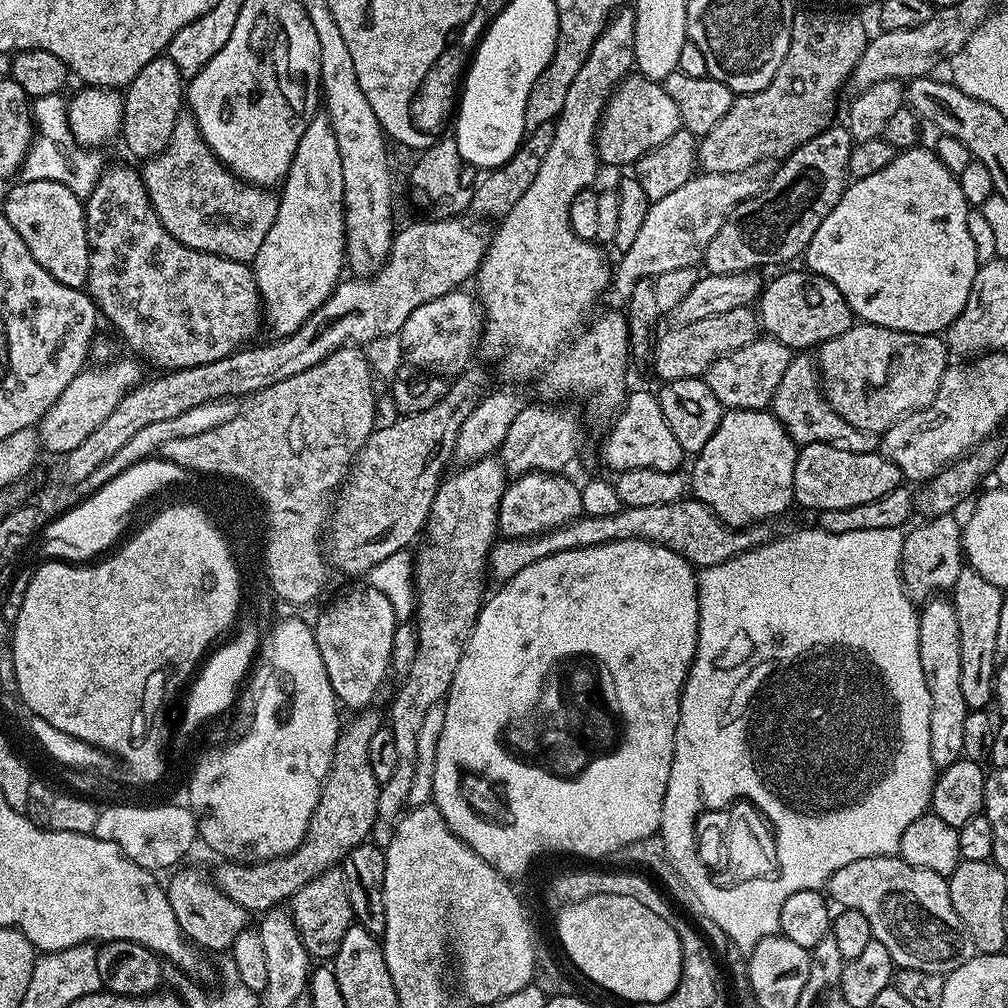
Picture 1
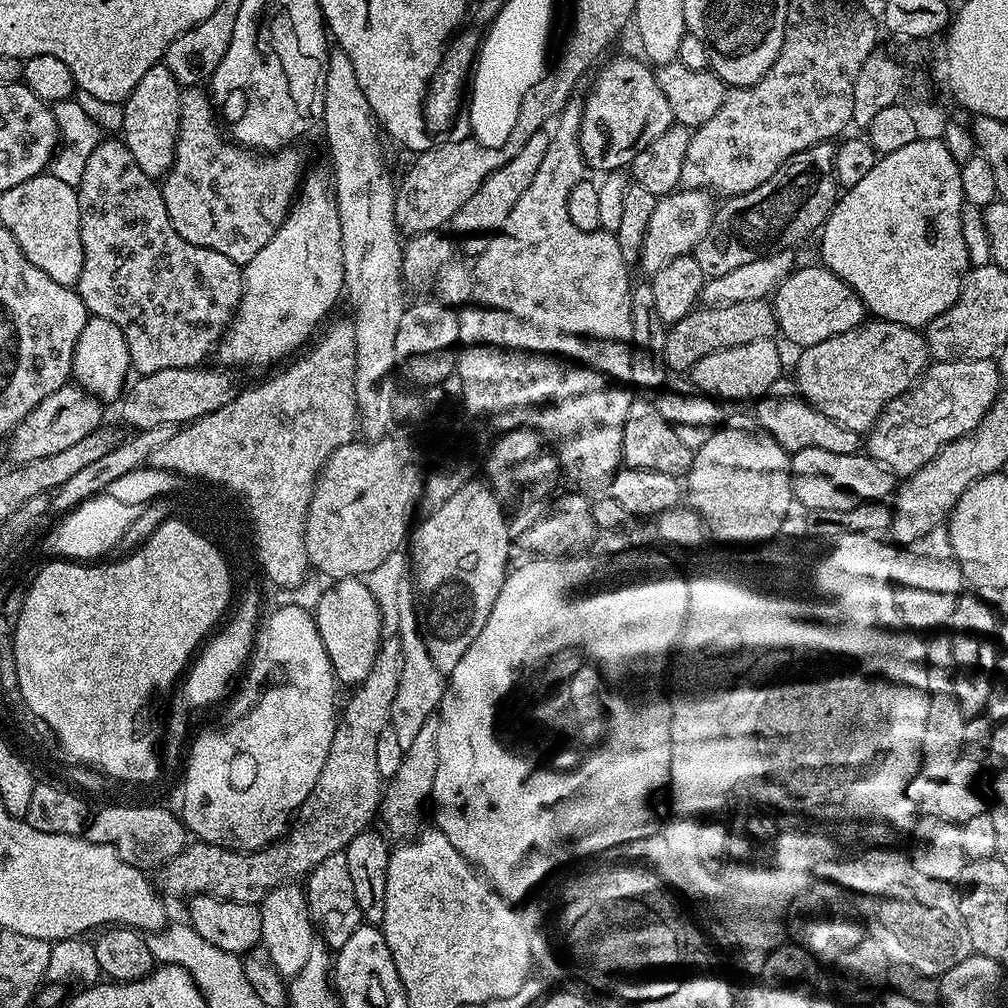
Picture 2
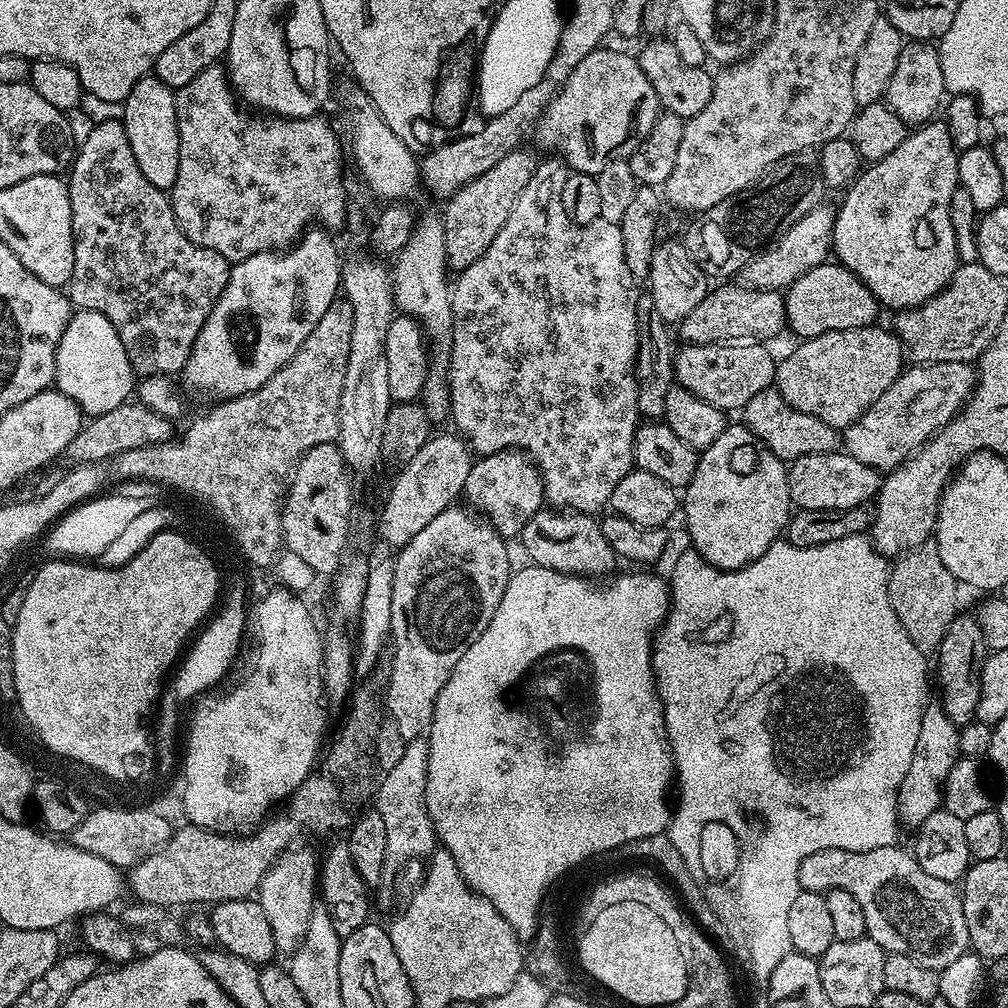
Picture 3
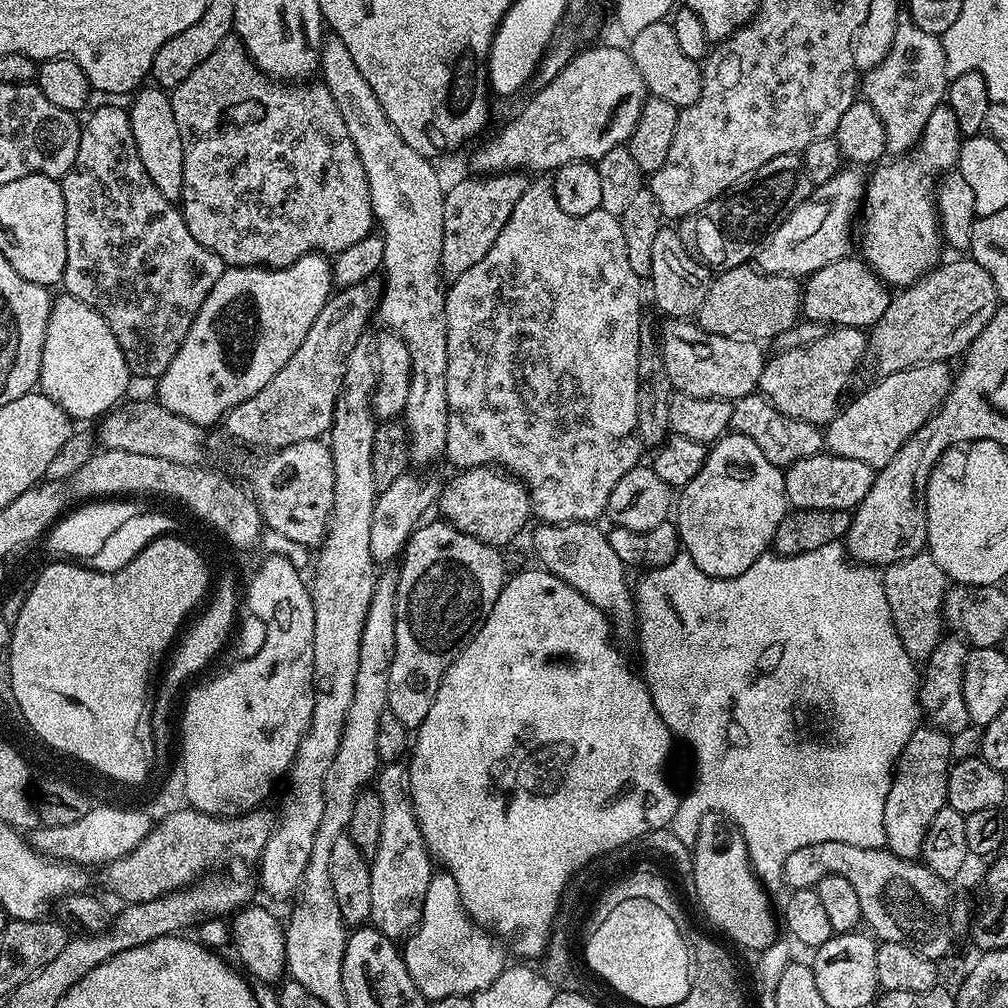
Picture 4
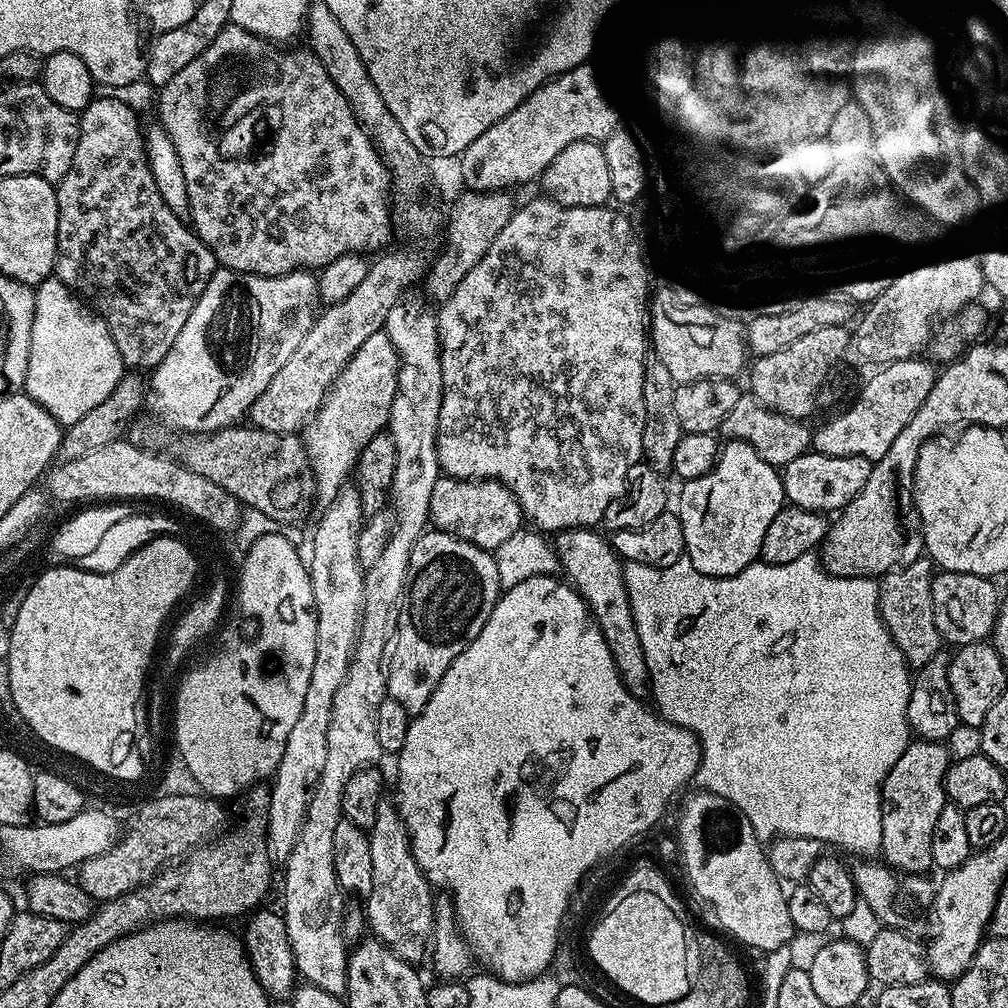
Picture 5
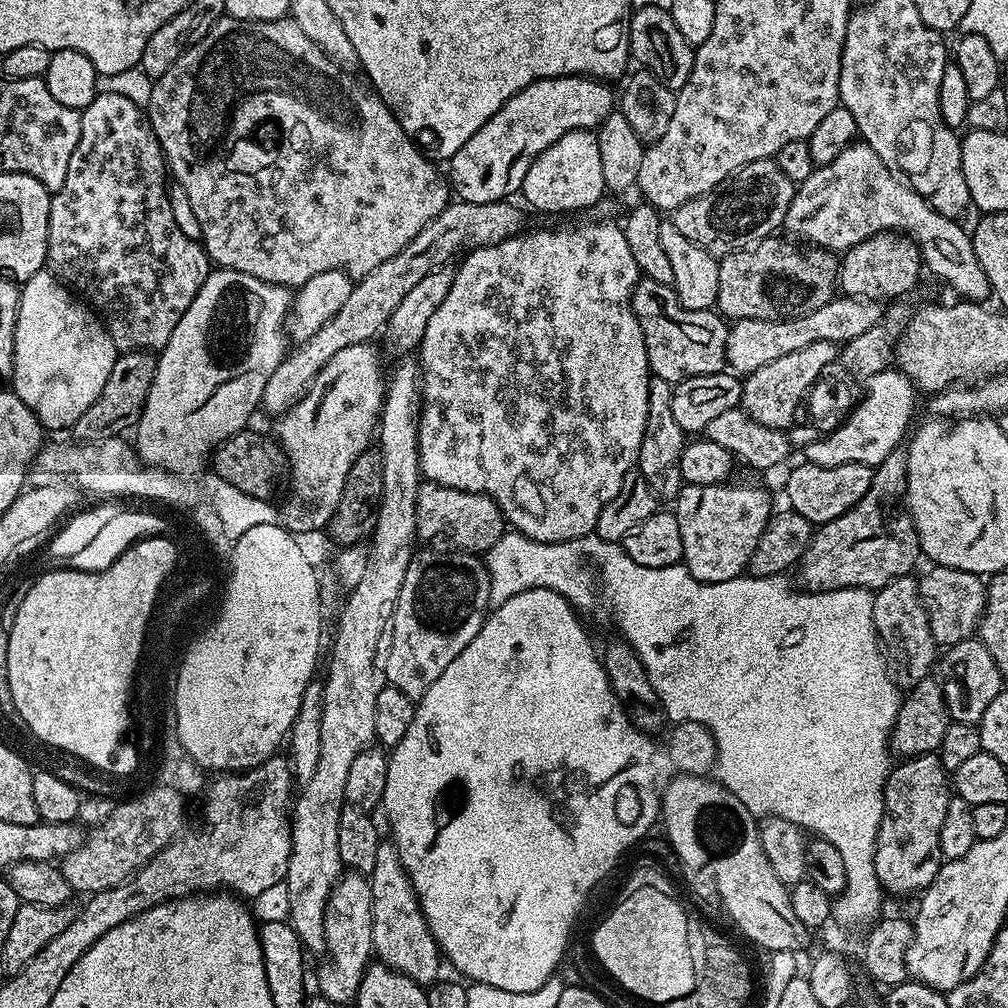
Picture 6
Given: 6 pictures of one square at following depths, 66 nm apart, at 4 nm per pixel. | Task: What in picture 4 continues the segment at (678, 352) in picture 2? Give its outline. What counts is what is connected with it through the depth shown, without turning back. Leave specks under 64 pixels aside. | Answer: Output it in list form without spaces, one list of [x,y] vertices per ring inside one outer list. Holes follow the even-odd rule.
[[[747,263],[737,268],[723,269],[713,279],[706,290],[706,298],[702,298],[702,306],[697,310],[695,319],[707,332],[747,338],[757,342],[777,339],[779,333],[793,327],[797,323],[798,308],[788,304],[792,295],[798,292],[798,284],[790,276],[769,276]]]

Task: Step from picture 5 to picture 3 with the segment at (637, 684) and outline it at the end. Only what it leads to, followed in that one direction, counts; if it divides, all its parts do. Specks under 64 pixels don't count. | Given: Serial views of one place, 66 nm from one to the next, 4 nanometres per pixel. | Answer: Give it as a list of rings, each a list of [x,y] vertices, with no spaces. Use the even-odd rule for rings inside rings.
[[[541,510],[526,522],[519,534],[524,552],[533,565],[565,572],[571,576],[600,578],[618,564],[616,552],[602,535],[600,520],[595,515],[571,510]]]

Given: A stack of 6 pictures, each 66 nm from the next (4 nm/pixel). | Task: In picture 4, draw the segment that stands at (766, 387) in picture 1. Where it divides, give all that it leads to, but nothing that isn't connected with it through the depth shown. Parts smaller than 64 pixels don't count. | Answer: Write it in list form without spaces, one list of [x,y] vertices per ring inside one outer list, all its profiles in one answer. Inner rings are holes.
[[[672,318],[667,323],[659,329],[661,358],[676,392],[735,402],[759,389],[766,355],[757,341],[707,332],[688,318]]]

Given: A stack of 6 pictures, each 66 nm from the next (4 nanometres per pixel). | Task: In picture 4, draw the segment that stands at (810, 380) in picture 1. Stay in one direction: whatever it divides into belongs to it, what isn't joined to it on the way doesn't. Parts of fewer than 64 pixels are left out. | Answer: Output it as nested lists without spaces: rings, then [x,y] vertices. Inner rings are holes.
[[[759,394],[744,396],[733,403],[730,428],[738,434],[746,434],[746,438],[754,441],[758,450],[762,450],[762,454],[766,454],[766,458],[770,458],[770,462],[782,470],[802,458],[819,456],[825,451],[824,433],[817,425],[782,414],[766,397]]]

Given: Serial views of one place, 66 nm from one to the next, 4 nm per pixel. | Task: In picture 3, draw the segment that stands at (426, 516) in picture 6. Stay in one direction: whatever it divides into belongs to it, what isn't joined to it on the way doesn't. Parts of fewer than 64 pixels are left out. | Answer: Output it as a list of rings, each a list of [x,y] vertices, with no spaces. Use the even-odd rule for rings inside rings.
[[[519,450],[495,452],[473,459],[462,496],[464,500],[468,499],[467,503],[495,528],[499,536],[505,538],[519,537],[526,522],[530,522],[530,518],[534,518],[534,514],[541,511],[546,504],[540,469]]]

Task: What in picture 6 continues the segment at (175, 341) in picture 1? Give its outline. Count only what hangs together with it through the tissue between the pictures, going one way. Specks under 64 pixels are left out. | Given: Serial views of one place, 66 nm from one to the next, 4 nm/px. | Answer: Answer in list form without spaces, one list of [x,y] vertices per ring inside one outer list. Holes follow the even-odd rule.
[[[109,92],[97,94],[94,102],[90,102],[90,106],[86,106],[80,112],[80,137],[78,138],[78,146],[70,158],[70,167],[66,170],[66,182],[62,182],[62,186],[57,192],[51,193],[52,205],[50,206],[50,222],[48,223],[46,268],[53,276],[63,280],[69,288],[79,293],[99,313],[105,328],[112,335],[117,353],[120,354],[164,348],[170,334],[174,334],[174,326],[178,326],[178,318],[182,318],[182,314],[186,314],[190,302],[194,302],[202,282],[210,271],[207,252],[197,241],[186,238],[186,234],[182,234],[182,230],[178,230],[178,222],[174,222],[174,210],[170,210],[170,202],[168,201],[169,187],[170,173],[166,167],[164,151],[160,148],[160,143],[154,134],[145,109],[141,105],[130,102],[130,98],[121,98],[119,94],[110,94]]]

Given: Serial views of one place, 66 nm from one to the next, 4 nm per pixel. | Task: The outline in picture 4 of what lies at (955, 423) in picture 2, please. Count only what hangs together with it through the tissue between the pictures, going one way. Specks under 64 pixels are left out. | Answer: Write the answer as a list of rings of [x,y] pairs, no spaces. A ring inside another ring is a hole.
[[[947,363],[919,364],[917,368],[907,368],[889,376],[877,379],[873,388],[868,388],[857,400],[843,405],[834,419],[823,429],[824,446],[831,455],[842,458],[854,458],[854,462],[866,462],[873,470],[885,468],[902,450],[902,446],[916,433],[922,425],[932,417],[932,413],[944,403],[948,392],[952,389],[954,379],[953,369],[948,369]]]

